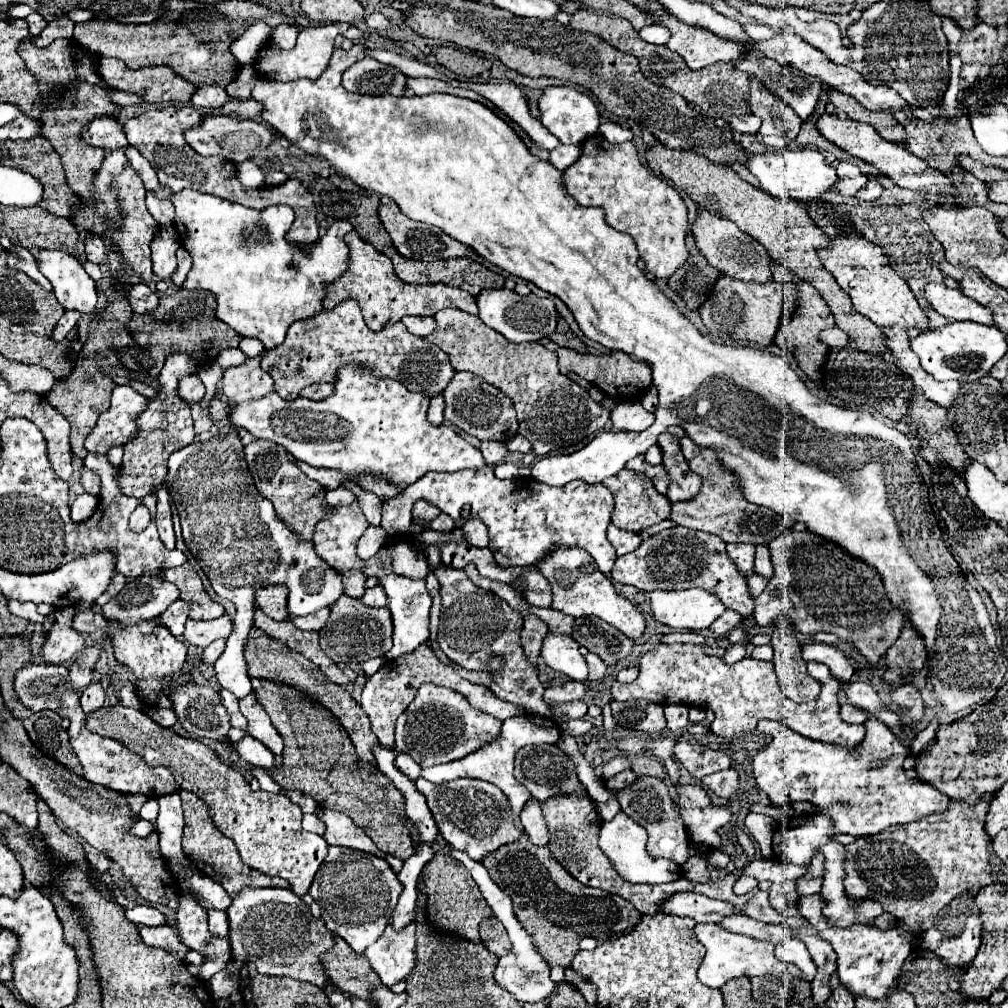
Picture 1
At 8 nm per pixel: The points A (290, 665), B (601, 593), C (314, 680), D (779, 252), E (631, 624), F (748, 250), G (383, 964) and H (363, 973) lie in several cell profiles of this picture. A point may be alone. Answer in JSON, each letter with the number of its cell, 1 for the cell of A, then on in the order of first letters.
{"A":1,"B":2,"C":1,"D":3,"E":2,"F":4,"G":5,"H":6}

